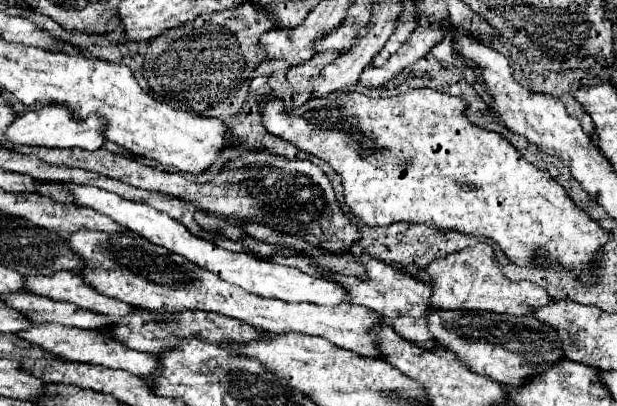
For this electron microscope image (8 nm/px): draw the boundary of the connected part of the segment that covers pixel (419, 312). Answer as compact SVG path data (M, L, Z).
M358 254L354 258L366 268L366 278L344 276L344 274L324 274L324 276L334 282L340 282L348 290L352 304L362 304L370 310L380 312L386 318L386 322L396 330L396 334L402 334L402 338L418 342L422 348L436 348L436 342L426 330L426 316L424 316L430 312L430 304L428 304L430 286L368 254Z

